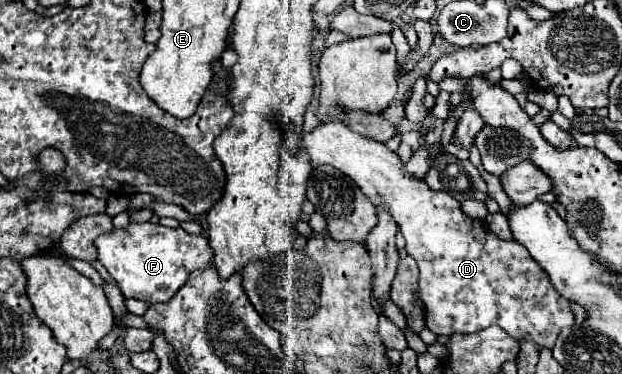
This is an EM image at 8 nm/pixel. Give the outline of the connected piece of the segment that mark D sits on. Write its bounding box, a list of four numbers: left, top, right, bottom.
[284,122,574,348]

